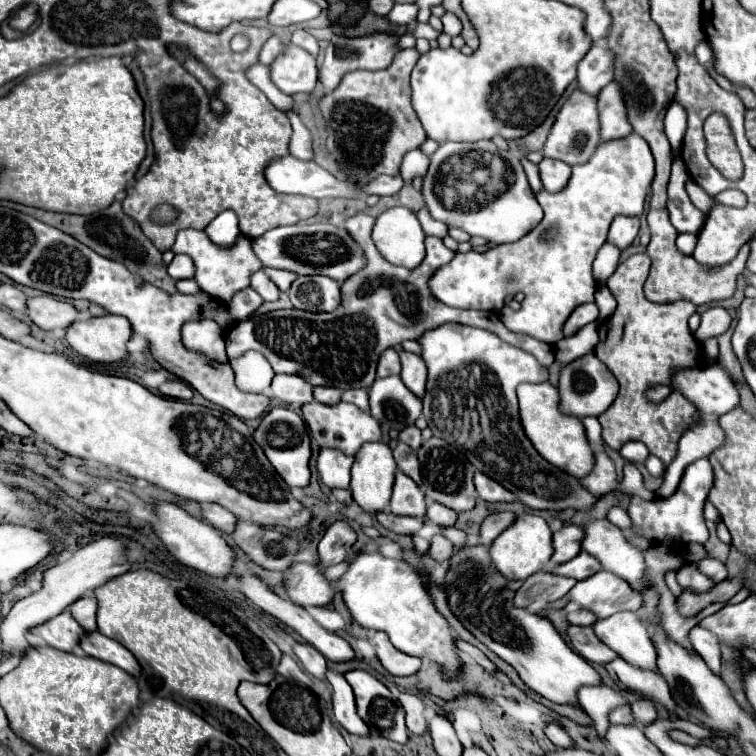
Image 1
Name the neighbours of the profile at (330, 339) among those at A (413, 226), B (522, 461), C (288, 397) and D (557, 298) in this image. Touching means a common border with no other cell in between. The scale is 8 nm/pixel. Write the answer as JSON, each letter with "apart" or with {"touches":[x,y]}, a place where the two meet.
{"A":{"touches":[393,263]},"B":{"touches":[491,332]},"C":{"touches":[296,375]},"D":{"touches":[484,310]}}

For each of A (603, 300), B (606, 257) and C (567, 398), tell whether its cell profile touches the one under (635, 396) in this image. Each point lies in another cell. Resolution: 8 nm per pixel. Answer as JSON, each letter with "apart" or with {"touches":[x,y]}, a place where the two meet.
{"A":{"touches":[612,295]},"B":{"touches":[613,273]},"C":{"touches":[615,380]}}

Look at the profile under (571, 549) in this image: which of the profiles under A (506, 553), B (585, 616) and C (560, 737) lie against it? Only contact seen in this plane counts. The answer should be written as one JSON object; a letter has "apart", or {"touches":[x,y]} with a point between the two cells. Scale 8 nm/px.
{"A":{"touches":[552,549]},"B":"apart","C":"apart"}

